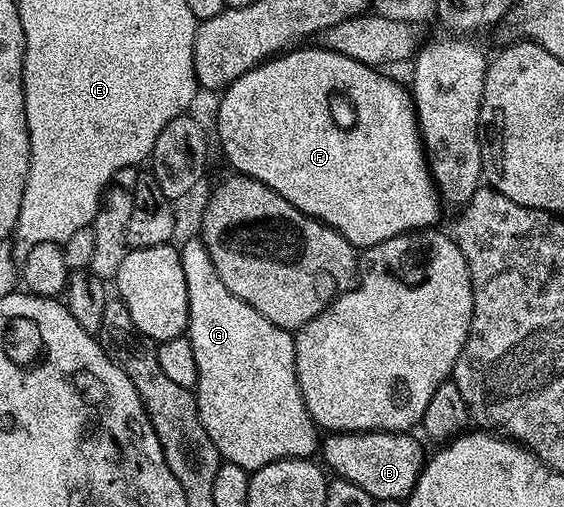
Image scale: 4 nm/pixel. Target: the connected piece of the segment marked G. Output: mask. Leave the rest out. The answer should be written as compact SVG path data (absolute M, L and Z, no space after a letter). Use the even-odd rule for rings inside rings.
M201 237L188 239L178 250L180 264L184 268L184 284L188 288L188 337L192 352L196 352L198 384L198 415L204 424L204 432L212 436L219 455L225 461L253 472L285 458L310 458L319 449L320 430L304 404L304 396L296 380L296 352L294 334L289 330L264 320L252 304L244 304L240 296L232 296L224 288L224 280L216 276L216 264L208 256Z

